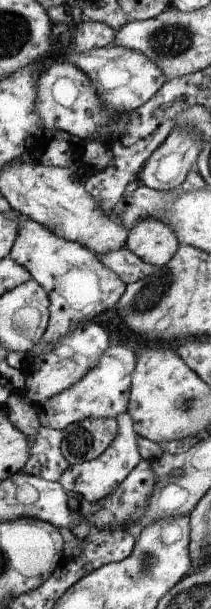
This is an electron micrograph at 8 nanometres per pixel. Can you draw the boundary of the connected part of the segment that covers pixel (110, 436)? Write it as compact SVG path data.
M85 419L63 431L62 453L71 465L98 459L118 437L117 419Z

